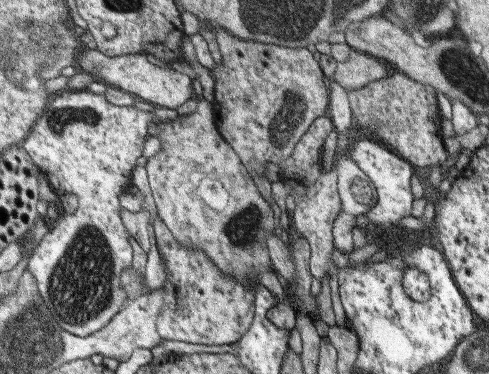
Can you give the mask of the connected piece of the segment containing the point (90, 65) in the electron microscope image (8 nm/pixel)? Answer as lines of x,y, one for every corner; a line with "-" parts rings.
97,48
84,54
82,64
84,64
84,68
88,72
92,72
100,81
105,82
107,85
136,94
142,100
159,104
166,108
180,108
188,100
197,97
194,84
192,84
192,79
188,77
188,74
154,64
149,59
149,54
126,54
124,56
113,57
108,56
108,54

